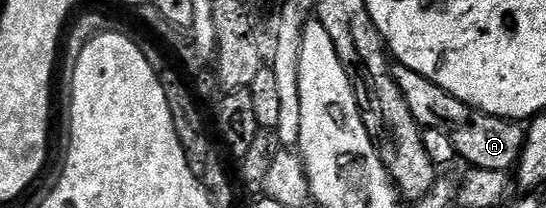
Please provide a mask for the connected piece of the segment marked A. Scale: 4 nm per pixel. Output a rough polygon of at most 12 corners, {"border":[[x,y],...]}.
{"border":[[401,63],[392,76],[421,129],[469,168],[511,172],[526,131]]}

